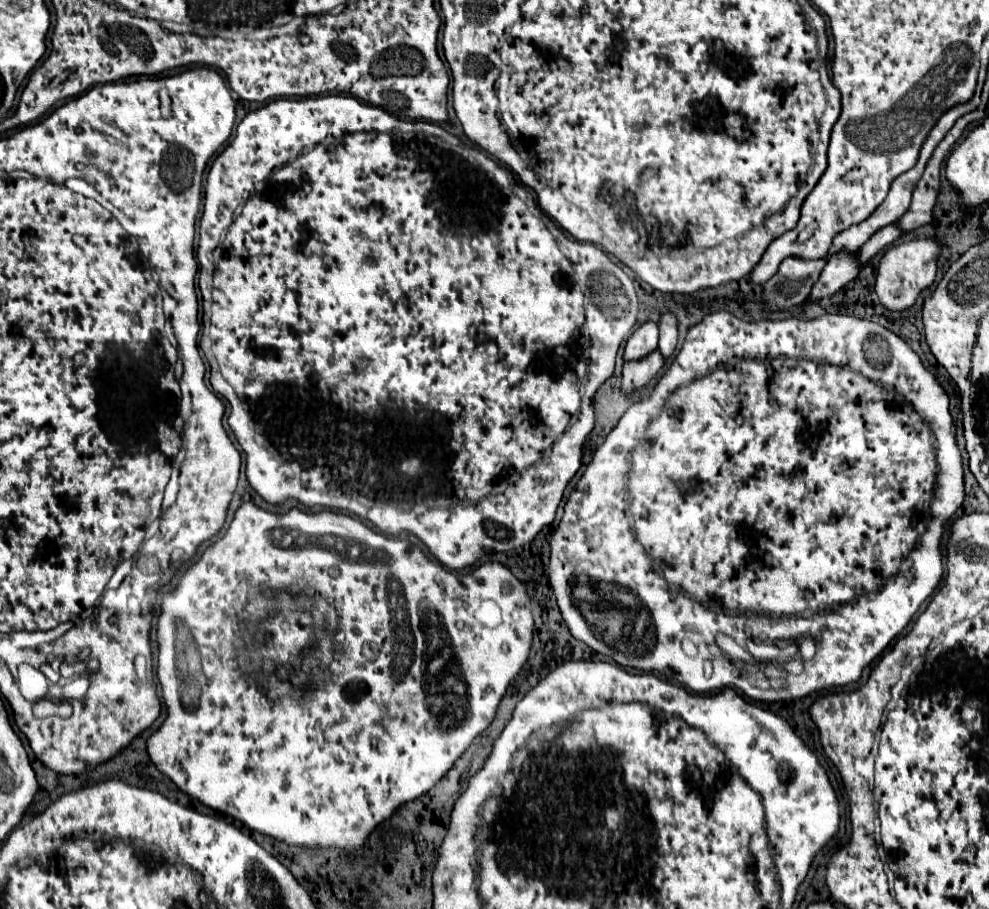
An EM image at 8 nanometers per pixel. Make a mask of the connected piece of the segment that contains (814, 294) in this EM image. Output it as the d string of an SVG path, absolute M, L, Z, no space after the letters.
M841 252L839 256L833 256L825 268L821 270L819 280L813 284L809 300L817 302L823 298L833 296L835 292L839 292L845 284L849 284L851 280L855 280L855 276L859 274L859 262L855 258L855 254L847 254Z

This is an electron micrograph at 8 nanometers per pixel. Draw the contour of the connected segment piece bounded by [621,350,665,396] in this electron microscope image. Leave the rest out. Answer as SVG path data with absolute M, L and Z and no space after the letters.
M655 350L655 354L647 356L647 360L641 360L639 364L625 364L623 380L621 380L623 394L629 396L633 392L639 392L647 384L651 384L651 380L655 380L659 376L663 366L665 366L665 362L659 356L659 350Z

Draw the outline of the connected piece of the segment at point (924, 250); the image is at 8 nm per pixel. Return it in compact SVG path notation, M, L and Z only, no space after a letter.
M917 238L911 242L903 242L897 244L893 248L889 248L877 268L877 282L875 282L875 292L881 300L881 304L891 310L891 312L903 312L907 308L911 308L917 300L917 296L927 290L933 280L935 280L935 272L937 272L937 254L939 254L941 246L935 240L929 238Z

